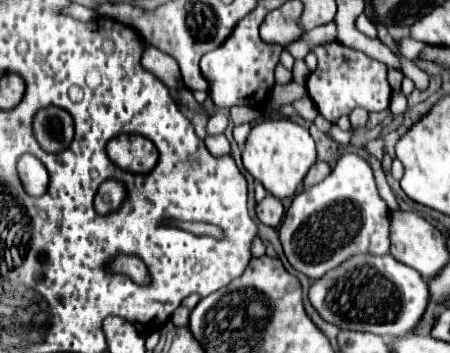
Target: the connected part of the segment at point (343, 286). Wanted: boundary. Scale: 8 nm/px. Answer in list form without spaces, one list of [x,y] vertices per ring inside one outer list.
[[[355,255],[317,279],[309,289],[309,301],[325,321],[341,329],[401,337],[413,333],[423,319],[429,305],[429,287],[415,269],[391,255]]]

